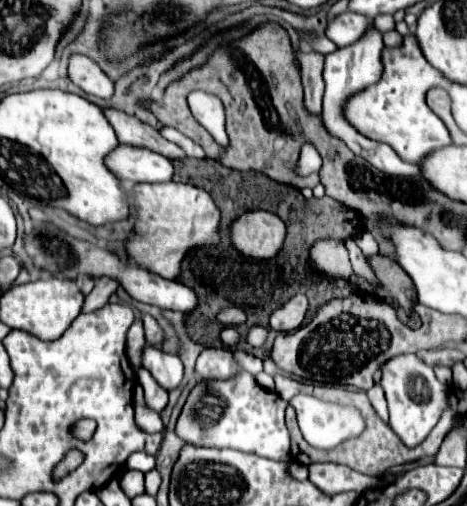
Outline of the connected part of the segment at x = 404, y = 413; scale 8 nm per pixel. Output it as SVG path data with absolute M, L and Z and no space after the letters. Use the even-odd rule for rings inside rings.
M399 355L395 359L389 359L381 369L383 369L381 387L385 391L391 415L389 425L405 445L415 447L429 435L429 431L437 425L437 421L449 407L447 397L451 393L451 387L441 383L435 377L433 367L425 365L421 359L417 359L417 355Z

